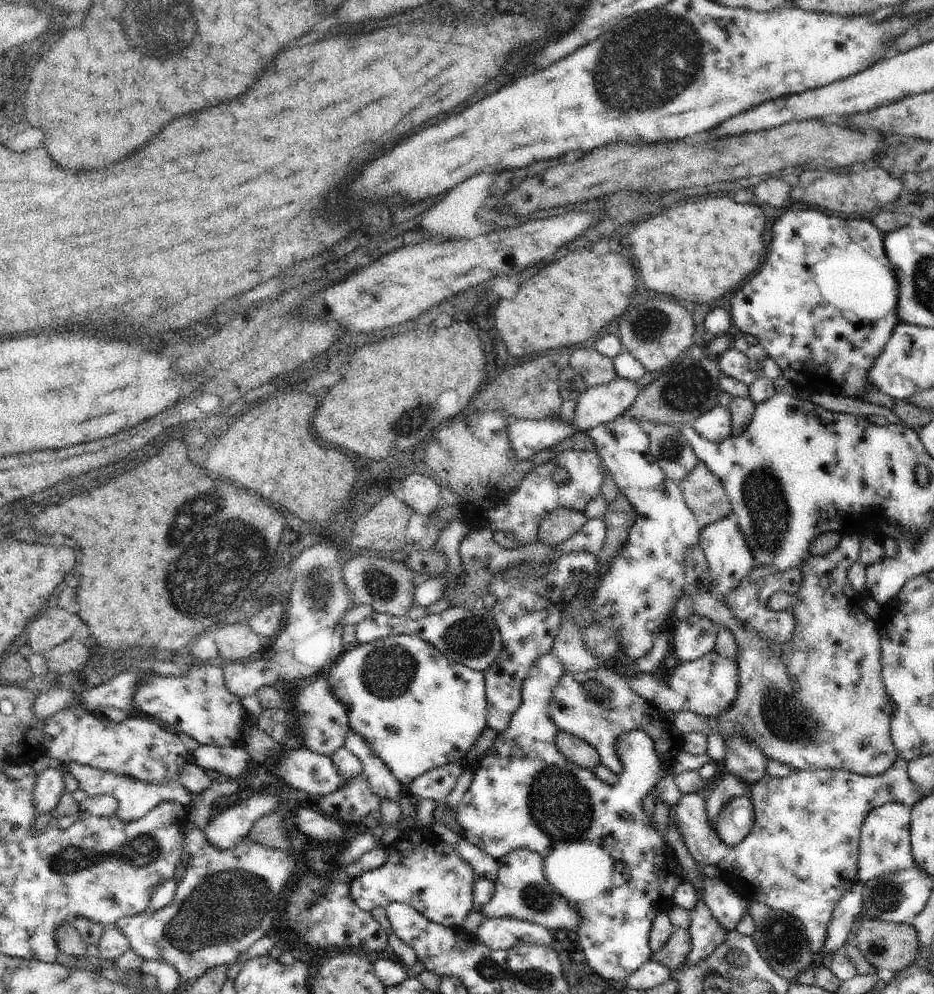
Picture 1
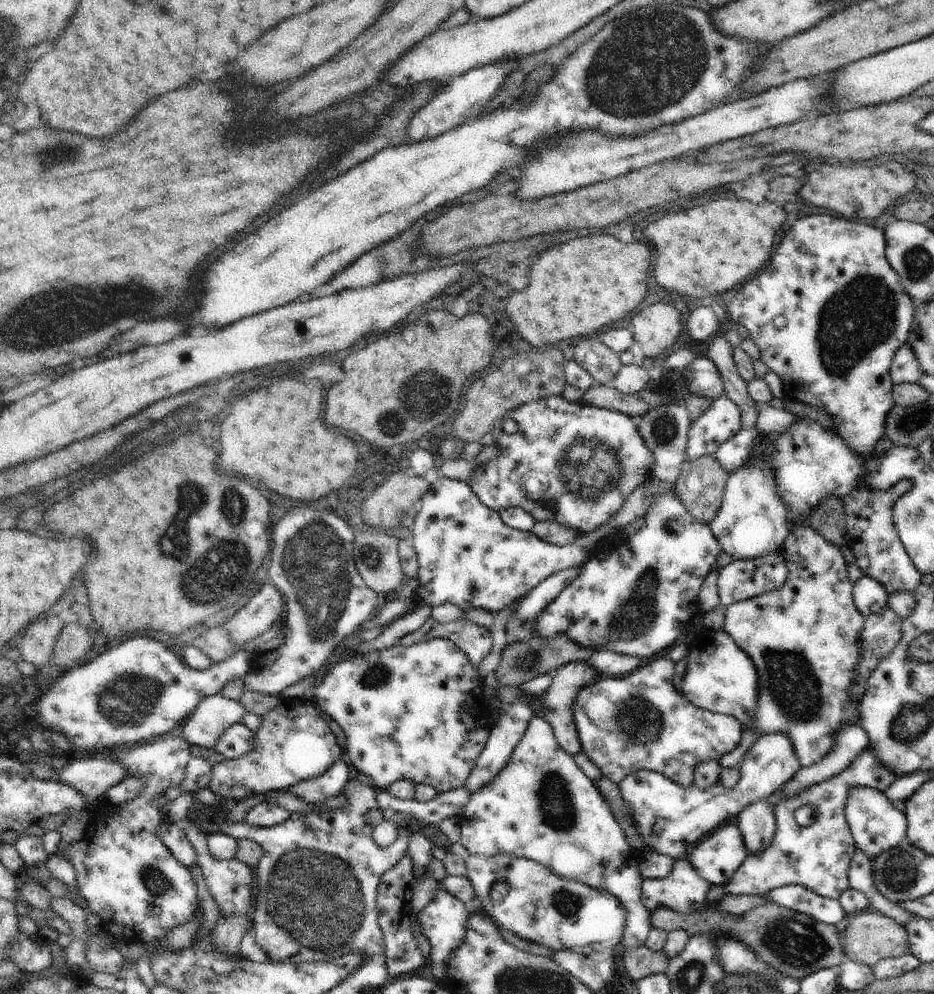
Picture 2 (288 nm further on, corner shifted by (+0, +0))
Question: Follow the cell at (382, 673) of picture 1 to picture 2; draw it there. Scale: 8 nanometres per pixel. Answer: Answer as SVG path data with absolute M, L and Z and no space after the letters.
M431 640L431 642L423 642L423 644L411 644L411 646L393 644L391 648L385 648L385 650L379 650L379 652L371 652L371 654L365 652L365 654L353 656L351 660L343 660L343 662L339 662L335 666L329 666L329 674L315 688L315 702L343 730L343 734L347 738L345 740L347 744L345 744L343 758L353 768L355 776L359 776L365 782L373 784L375 790L387 790L393 782L407 780L407 782L415 782L415 784L427 784L427 786L435 788L439 794L445 794L449 790L465 786L465 782L469 778L469 772L475 766L475 760L479 758L479 754L485 748L485 742L489 738L489 730L487 730L489 704L487 704L487 698L485 698L483 690L485 690L485 686L483 686L483 682L481 682L481 678L477 674L477 668L469 664L467 656L451 640Z

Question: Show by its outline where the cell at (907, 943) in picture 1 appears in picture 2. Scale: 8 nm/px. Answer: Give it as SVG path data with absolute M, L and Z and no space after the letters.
M859 912L843 924L843 950L845 950L845 960L849 962L861 962L867 966L877 966L877 962L885 958L903 958L909 954L909 938L907 930L899 926L895 920L877 914L877 912Z

